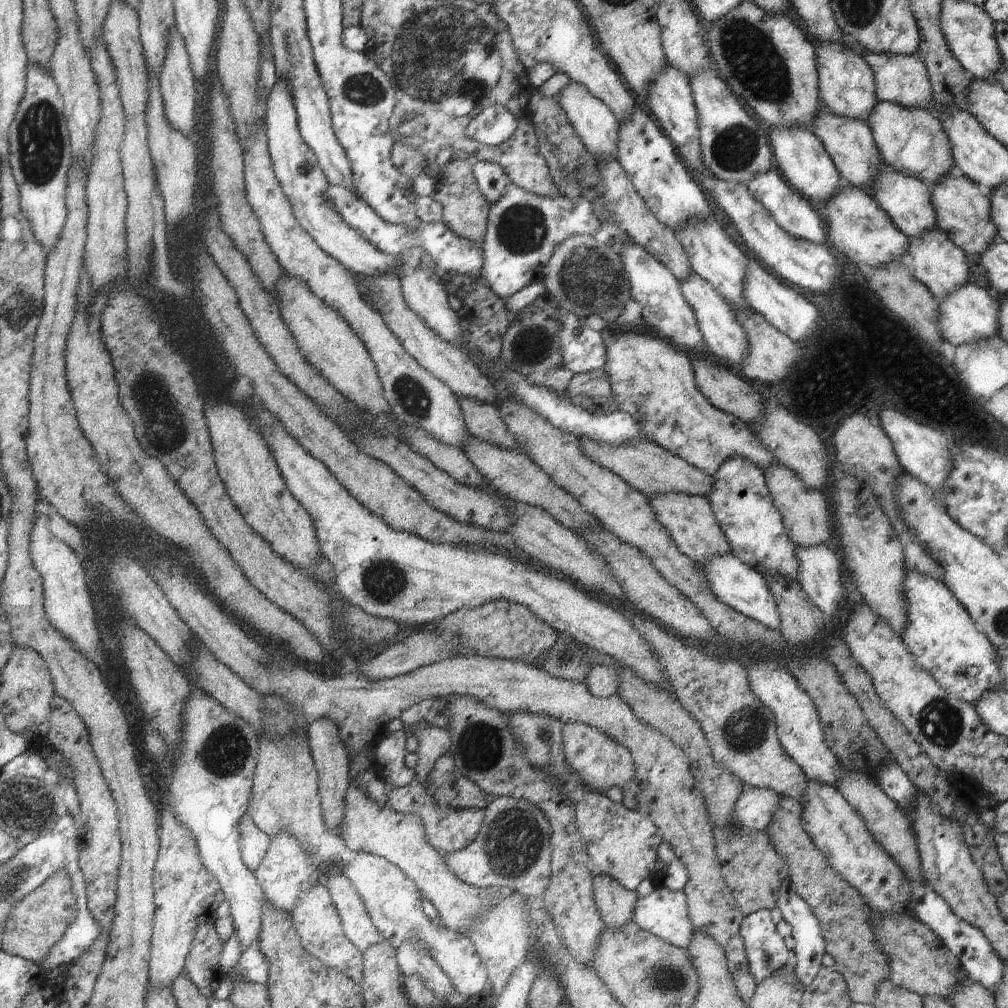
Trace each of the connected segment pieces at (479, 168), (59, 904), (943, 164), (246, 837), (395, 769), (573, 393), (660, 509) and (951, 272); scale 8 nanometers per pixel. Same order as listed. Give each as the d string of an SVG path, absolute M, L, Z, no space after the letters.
M474 155L460 157L471 164L480 192L492 206L505 193L505 186L510 181L507 174L499 164L478 160Z
M62 871L49 876L36 890L26 894L9 911L2 926L1 950L40 965L51 948L63 937L65 930L76 918L77 900L70 879Z
M878 101L866 116L866 124L872 131L881 160L905 175L931 186L944 175L956 173L951 146L941 122L926 109L906 108L901 104Z
M248 813L239 822L241 859L244 866L252 872L256 872L268 847L272 844L272 839L262 832Z
M404 728L389 733L375 748L374 760L382 766L386 783L392 787L407 785L415 775L415 770L405 765L408 735Z
M603 368L576 373L569 380L566 396L572 404L598 416L618 410L609 376Z
M666 492L647 499L658 524L692 562L702 564L713 556L732 553L706 497Z
M930 229L919 237L907 237L906 256L907 261L914 266L913 277L923 282L938 299L967 282L969 268L966 254L941 229Z

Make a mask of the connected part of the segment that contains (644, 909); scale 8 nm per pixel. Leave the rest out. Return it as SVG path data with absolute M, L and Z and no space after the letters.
M655 888L648 896L638 897L635 902L633 921L644 930L660 937L668 944L685 949L693 935L693 924L689 919L687 898L684 891L673 891L669 888Z

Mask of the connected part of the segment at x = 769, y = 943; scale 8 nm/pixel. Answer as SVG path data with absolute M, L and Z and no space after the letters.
M760 909L745 916L739 935L745 944L750 974L757 984L786 967L789 950L770 917L770 910Z

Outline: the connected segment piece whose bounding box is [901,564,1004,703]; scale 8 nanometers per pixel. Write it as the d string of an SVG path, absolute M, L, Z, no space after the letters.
M905 564L903 597L907 601L907 627L901 639L919 667L929 672L946 692L973 703L988 691L1004 688L996 648L975 627L969 612L942 581L921 575Z

